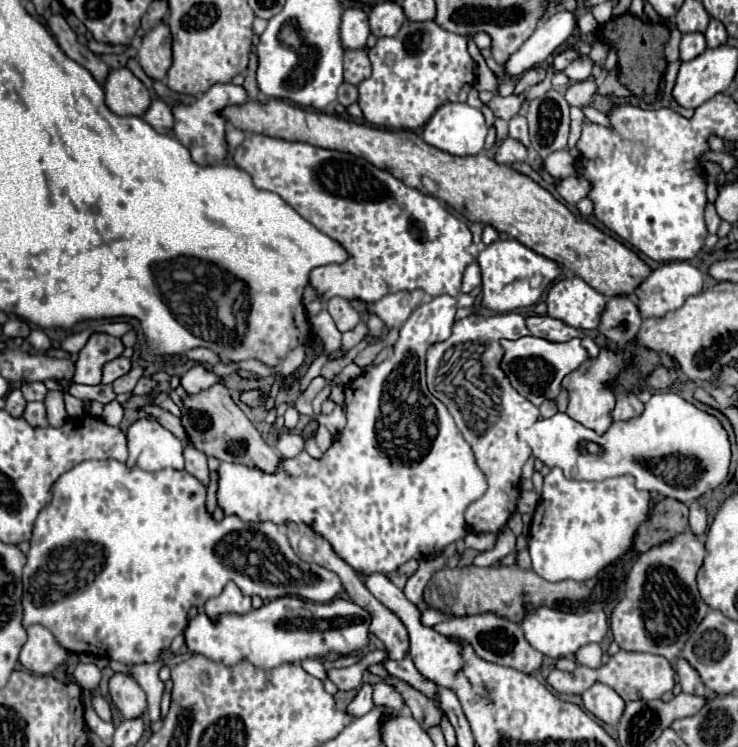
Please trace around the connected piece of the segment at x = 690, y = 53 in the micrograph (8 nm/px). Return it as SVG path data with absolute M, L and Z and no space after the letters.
M689 33L681 39L681 61L691 61L707 49L703 33Z

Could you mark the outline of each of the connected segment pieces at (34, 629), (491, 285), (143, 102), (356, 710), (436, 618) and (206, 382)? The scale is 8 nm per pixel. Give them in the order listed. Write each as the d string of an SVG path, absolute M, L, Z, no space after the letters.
M31 625L27 629L27 643L21 649L19 661L21 665L37 675L47 675L59 665L67 663L69 651L65 647L57 647L57 641L53 639L53 633L41 625Z
M515 239L495 241L487 245L479 255L477 263L483 273L483 291L481 291L481 305L495 313L509 313L519 307L529 307L539 301L543 289L559 275L557 263L551 259L537 255L535 251L527 249Z
M127 67L113 69L105 79L103 91L107 107L117 115L141 117L151 103L147 87Z
M365 683L361 689L359 689L359 695L351 701L351 705L347 707L347 711L353 715L353 717L361 717L365 713L369 713L375 705L371 701L371 695L373 695L373 685L371 683Z
M427 609L421 615L421 621L425 625L429 625L429 627L433 627L433 625L437 625L441 621L447 621L447 619L453 619L453 615L441 615L441 611L433 611L433 609Z
M195 363L191 369L187 369L183 375L181 375L181 387L187 391L187 393L199 393L203 389L207 389L209 385L217 383L219 377L205 369L201 363Z

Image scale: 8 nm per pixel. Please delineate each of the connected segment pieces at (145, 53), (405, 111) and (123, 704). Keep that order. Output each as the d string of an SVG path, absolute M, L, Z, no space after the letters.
M159 23L143 37L137 61L153 81L165 79L171 67L171 33L165 23Z
M405 21L397 35L393 37L379 37L377 45L369 49L369 61L371 61L371 77L359 83L359 107L363 111L363 117L377 125L387 129L419 129L423 127L433 111L441 107L447 101L465 103L467 93L475 83L475 61L467 51L469 41L473 41L473 35L457 35L441 29L435 21L423 21L413 23Z
M115 673L109 679L109 695L125 719L141 717L147 711L145 691L125 673Z

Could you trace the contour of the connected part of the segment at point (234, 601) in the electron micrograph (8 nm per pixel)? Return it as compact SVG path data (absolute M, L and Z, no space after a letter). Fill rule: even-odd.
M227 583L223 593L217 597L211 597L205 603L205 613L215 619L221 613L247 613L251 611L251 597L245 595L235 583Z

